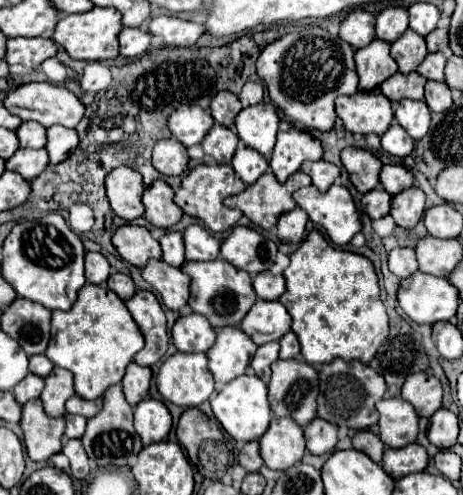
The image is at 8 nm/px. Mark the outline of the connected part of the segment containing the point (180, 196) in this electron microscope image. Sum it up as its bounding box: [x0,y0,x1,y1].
[174,165,244,231]

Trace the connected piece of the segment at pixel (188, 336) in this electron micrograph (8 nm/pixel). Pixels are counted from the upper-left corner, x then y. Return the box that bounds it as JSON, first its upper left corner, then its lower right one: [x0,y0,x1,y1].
[172,313,216,353]

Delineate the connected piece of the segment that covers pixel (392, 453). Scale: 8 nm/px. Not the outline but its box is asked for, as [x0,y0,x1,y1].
[382,443,428,479]

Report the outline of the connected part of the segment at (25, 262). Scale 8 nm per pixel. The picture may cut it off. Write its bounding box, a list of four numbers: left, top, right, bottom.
[2,213,86,311]

